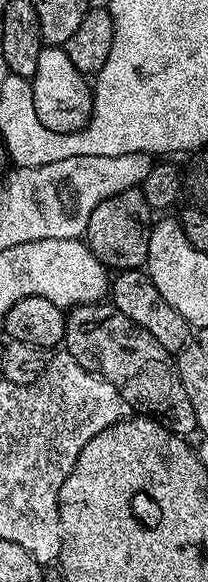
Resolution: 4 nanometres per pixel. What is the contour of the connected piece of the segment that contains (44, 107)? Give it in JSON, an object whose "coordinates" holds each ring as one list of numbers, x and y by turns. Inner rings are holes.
{"coordinates":[[44,47,38,55,38,68,30,79,34,111,41,126,49,133,77,133,92,117,93,86,85,74,70,63,63,47]]}

